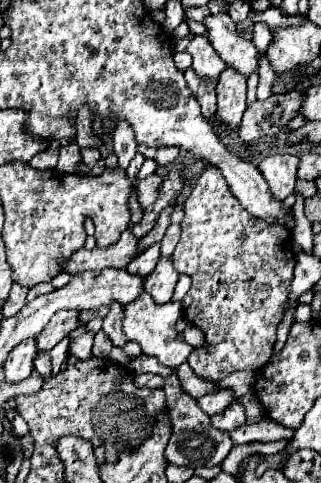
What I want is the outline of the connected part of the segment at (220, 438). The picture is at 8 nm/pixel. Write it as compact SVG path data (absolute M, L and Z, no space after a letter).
M175 371L169 377L165 377L163 391L167 393L167 409L169 409L169 417L173 423L173 433L171 433L167 451L165 451L167 461L175 465L187 465L187 467L221 465L233 447L229 431L219 431L211 425L211 419L197 407L195 399L183 391L181 381Z

